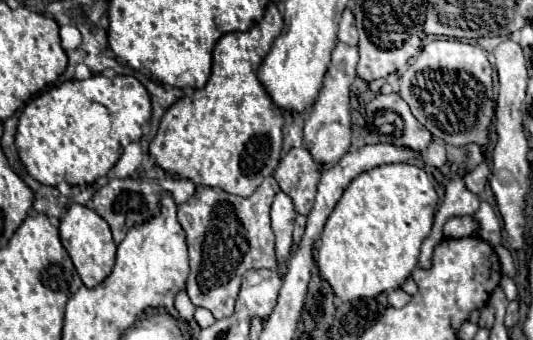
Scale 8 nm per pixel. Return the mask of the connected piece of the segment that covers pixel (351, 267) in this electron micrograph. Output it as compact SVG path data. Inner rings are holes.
M385 164L385 166L377 166L377 168L369 170L369 172L359 174L359 176L345 188L345 192L343 192L341 200L337 202L335 210L329 214L329 220L327 220L327 224L325 224L325 230L323 230L321 238L317 240L317 260L315 260L315 262L317 262L317 268L319 268L321 280L325 280L325 282L333 288L333 294L335 294L339 300L343 300L343 302L355 302L355 300L359 300L359 298L377 298L379 294L387 294L387 292L391 292L391 290L399 290L399 288L405 284L405 280L411 276L413 268L415 268L417 262L419 262L421 244L423 244L423 240L429 236L431 226L433 226L433 216L435 216L437 200L439 200L439 198L437 198L437 192L435 192L433 184L429 182L427 174L425 174L421 168L413 166L413 164Z

